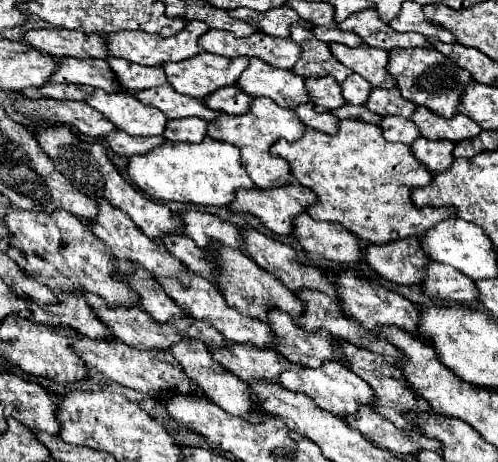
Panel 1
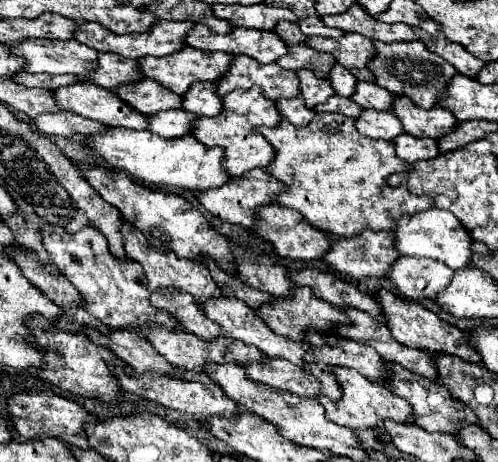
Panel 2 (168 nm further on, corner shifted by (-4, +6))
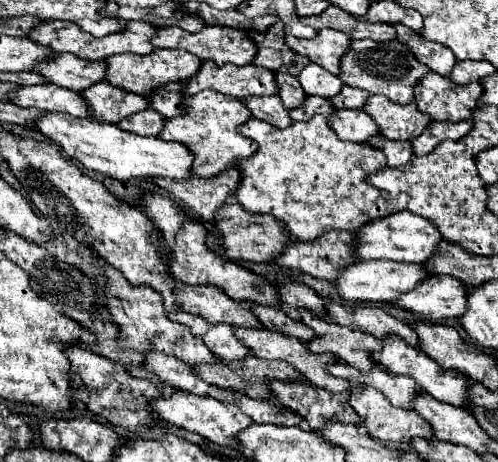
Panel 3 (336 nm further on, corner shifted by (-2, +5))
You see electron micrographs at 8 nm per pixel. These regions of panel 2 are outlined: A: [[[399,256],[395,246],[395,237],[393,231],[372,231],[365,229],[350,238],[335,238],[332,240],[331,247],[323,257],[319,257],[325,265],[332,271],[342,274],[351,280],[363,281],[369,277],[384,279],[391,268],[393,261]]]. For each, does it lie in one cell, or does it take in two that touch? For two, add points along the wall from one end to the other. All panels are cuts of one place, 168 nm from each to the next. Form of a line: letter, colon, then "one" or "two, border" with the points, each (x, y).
A: one

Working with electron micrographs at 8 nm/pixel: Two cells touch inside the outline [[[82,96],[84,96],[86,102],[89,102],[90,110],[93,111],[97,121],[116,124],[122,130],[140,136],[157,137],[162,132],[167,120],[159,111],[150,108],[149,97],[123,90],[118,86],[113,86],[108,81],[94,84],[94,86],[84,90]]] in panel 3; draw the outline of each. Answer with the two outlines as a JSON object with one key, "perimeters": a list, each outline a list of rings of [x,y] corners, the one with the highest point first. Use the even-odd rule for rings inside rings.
{"perimeters":[[[[108,81],[98,82],[82,92],[82,96],[89,102],[90,110],[99,122],[118,124],[131,114],[137,114],[150,108],[147,96],[129,92],[113,86]]],[[[152,108],[131,114],[130,117],[118,122],[118,127],[133,134],[147,137],[157,137],[162,132],[167,118]]]]}

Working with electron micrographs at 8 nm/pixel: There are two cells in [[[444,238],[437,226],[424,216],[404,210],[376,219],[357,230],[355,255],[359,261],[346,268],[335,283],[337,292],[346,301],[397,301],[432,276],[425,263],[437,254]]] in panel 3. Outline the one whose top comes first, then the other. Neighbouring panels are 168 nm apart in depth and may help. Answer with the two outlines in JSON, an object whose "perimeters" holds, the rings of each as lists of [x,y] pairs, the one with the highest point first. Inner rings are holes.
{"perimeters":[[[[406,209],[391,216],[376,219],[357,230],[355,255],[359,260],[384,259],[425,265],[430,258],[434,257],[434,254],[437,254],[442,241],[444,238],[441,231],[430,219],[417,216]]],[[[359,260],[354,265],[342,272],[339,280],[335,283],[337,292],[346,301],[353,302],[388,302],[397,301],[402,294],[410,293],[415,286],[421,285],[432,276],[425,265],[395,262],[394,260]]]]}

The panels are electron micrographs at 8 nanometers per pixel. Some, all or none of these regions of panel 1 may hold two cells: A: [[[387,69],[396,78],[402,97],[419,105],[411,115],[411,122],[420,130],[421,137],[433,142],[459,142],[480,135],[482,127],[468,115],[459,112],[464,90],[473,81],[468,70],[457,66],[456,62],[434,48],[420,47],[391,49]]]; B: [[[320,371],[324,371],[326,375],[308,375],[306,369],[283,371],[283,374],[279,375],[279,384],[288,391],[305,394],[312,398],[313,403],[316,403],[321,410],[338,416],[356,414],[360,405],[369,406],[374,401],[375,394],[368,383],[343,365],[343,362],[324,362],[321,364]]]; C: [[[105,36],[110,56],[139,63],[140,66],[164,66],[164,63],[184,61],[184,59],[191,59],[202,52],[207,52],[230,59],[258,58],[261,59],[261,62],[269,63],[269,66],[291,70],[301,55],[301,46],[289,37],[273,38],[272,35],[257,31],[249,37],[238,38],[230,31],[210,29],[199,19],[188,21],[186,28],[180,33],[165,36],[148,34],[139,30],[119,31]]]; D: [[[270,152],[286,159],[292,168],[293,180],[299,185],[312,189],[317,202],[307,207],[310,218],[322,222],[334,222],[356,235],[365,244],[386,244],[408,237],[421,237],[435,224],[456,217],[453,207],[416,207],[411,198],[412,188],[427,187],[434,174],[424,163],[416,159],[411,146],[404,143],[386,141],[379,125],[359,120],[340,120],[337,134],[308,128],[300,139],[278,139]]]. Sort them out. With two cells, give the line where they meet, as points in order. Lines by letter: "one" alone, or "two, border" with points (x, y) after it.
A: two, border (419, 106), (422, 104), (445, 118), (450, 118), (459, 112)
B: one
C: two, border (209, 28), (199, 38), (198, 43), (203, 51)
D: one

